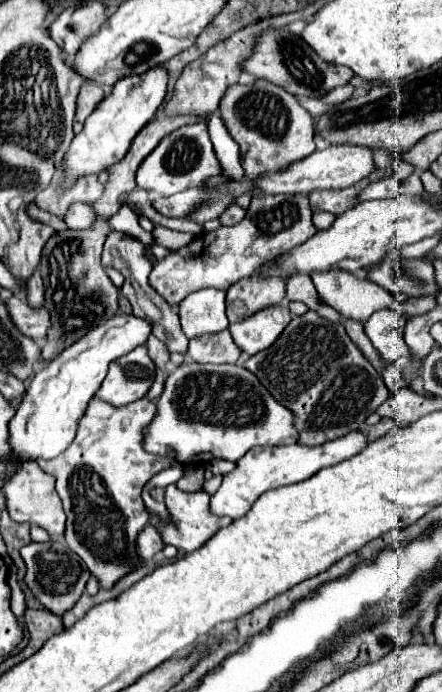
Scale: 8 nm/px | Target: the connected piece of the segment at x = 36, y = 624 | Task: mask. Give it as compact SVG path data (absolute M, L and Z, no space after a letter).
M28 608L24 614L24 624L30 632L30 642L20 652L20 660L26 660L34 652L38 652L50 636L62 632L62 620L56 618L52 612L46 612L44 608Z

